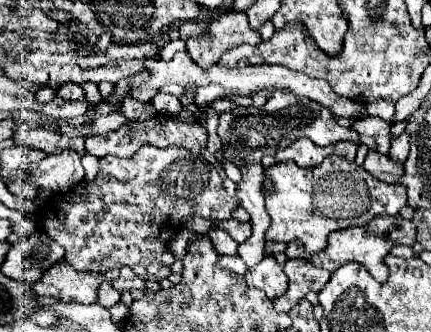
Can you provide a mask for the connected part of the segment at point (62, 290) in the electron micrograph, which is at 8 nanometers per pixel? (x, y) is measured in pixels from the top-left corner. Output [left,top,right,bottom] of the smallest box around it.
[33,260,119,304]

